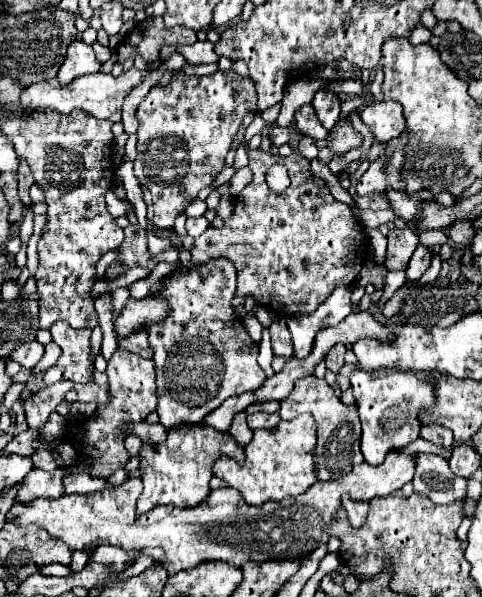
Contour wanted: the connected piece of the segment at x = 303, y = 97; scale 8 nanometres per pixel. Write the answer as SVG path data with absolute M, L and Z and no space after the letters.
M319 79L319 81L295 81L287 87L285 91L285 97L283 97L283 107L281 107L281 113L279 113L279 119L271 125L271 127L289 127L293 117L295 117L295 111L309 103L313 93L317 93L317 89L321 89L323 85L327 83L327 79Z

